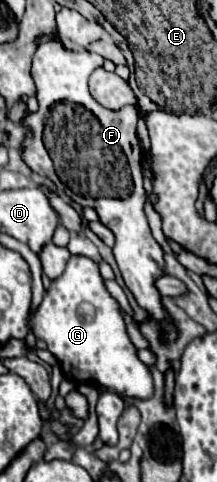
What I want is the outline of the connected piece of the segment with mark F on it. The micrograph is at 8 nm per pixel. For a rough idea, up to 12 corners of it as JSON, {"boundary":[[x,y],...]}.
{"boundary":[[37,37],[21,157],[115,235],[125,285],[177,339],[145,215],[137,107],[87,81],[101,55]]}

